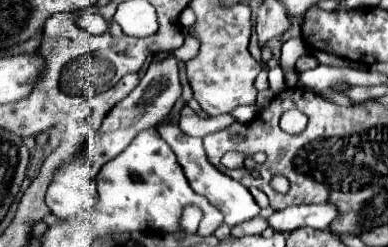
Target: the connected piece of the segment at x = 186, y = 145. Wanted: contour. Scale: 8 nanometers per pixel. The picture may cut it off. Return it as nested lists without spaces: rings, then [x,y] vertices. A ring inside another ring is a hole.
[[[165,122],[165,124],[157,126],[157,130],[165,138],[165,142],[171,146],[171,150],[177,154],[177,160],[183,166],[191,188],[197,194],[205,196],[225,216],[225,224],[229,224],[233,228],[233,226],[237,226],[237,224],[241,224],[245,220],[255,218],[261,212],[261,208],[257,206],[257,202],[253,200],[253,196],[249,194],[249,190],[243,184],[239,184],[237,180],[233,180],[229,176],[225,176],[215,166],[211,166],[211,162],[207,160],[207,154],[203,150],[203,140],[201,138],[191,138],[191,136],[183,134],[181,128],[177,124],[171,124],[171,122]]]

